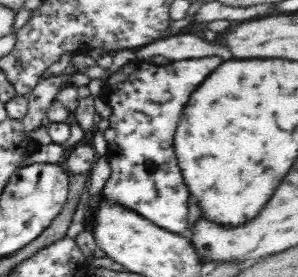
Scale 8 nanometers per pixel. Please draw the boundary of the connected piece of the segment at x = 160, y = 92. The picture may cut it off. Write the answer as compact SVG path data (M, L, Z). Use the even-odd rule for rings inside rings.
M221 57L183 59L161 65L131 60L112 74L101 94L112 109L108 119L110 128L116 131L107 155L111 175L102 196L135 210L160 229L173 233L187 229L191 195L177 163L173 139L189 95L221 63Z

